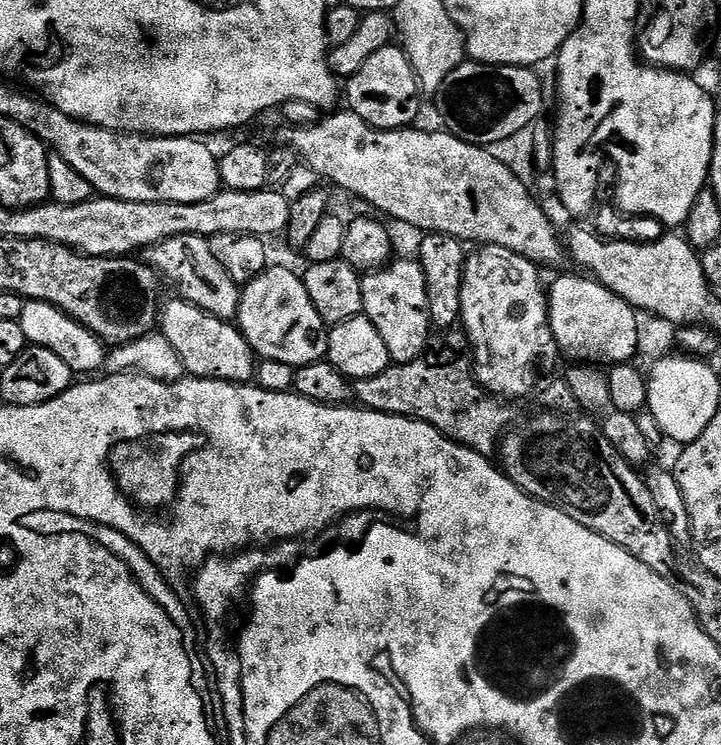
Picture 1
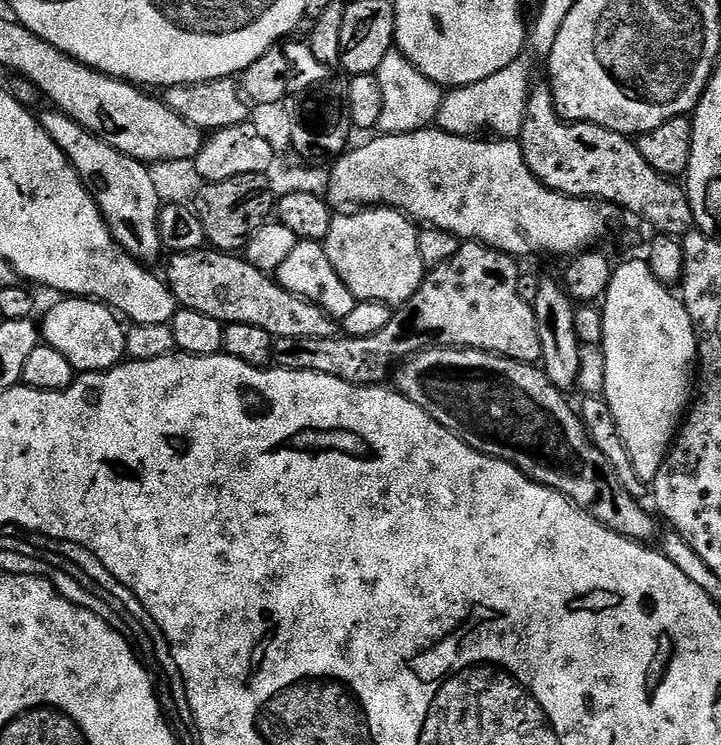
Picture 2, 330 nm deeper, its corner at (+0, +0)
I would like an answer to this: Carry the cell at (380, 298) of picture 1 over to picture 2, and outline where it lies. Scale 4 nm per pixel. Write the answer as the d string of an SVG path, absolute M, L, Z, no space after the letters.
M364 206L333 215L330 234L322 242L330 266L346 282L356 301L369 300L389 306L405 304L423 282L426 269L418 254L417 225L396 208Z

